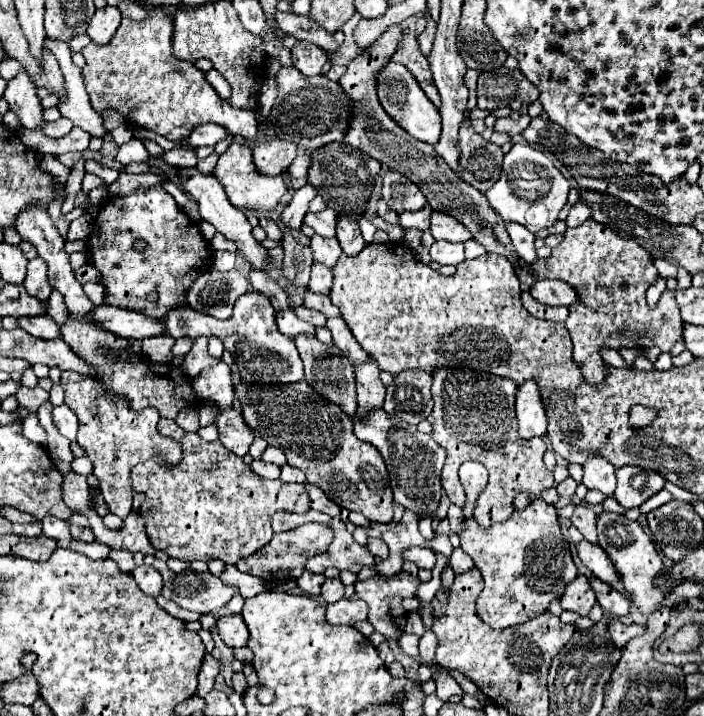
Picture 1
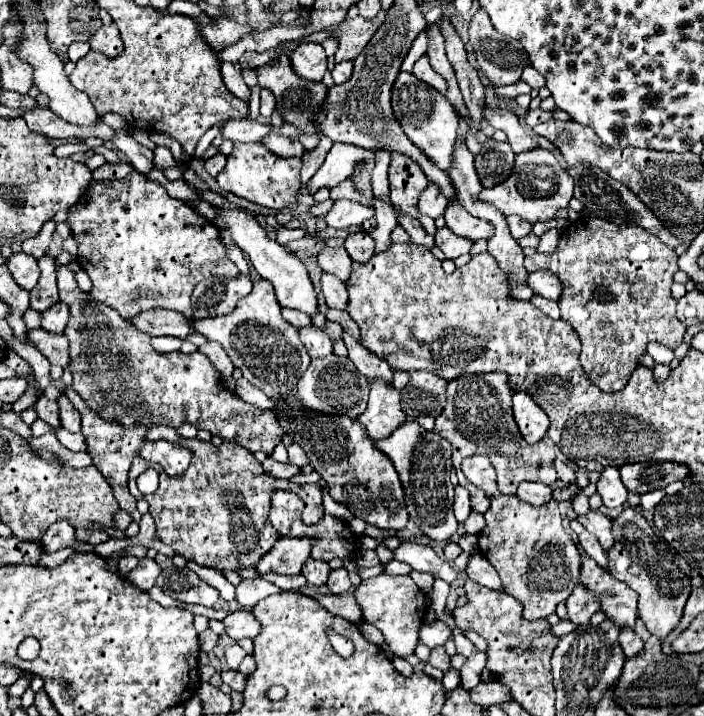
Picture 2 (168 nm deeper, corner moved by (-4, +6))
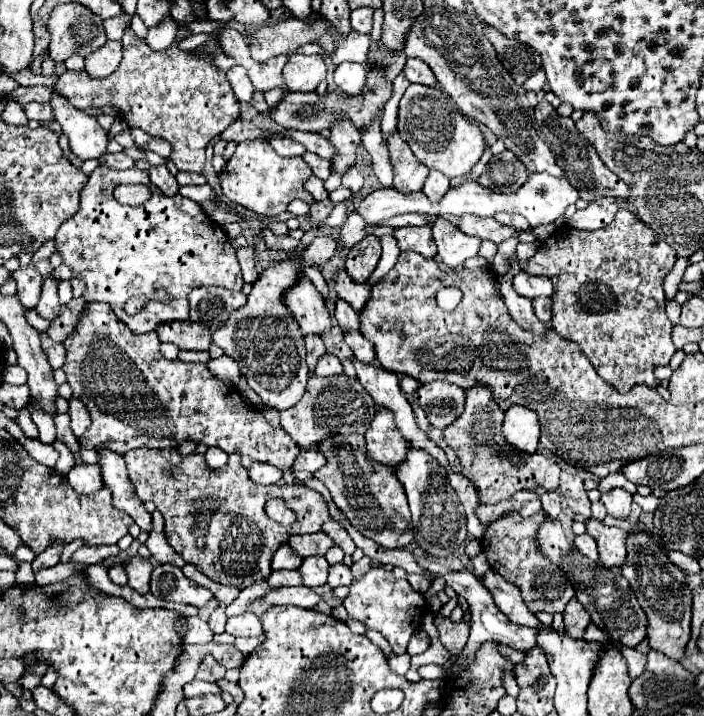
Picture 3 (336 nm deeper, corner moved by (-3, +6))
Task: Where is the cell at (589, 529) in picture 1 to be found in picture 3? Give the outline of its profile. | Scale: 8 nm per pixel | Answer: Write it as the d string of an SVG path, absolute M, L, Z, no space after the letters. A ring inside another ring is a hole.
M590 519L586 523L586 529L598 543L600 563L608 569L622 567L626 561L626 537L628 537L628 533L620 527L606 527L602 521L596 521L596 519Z

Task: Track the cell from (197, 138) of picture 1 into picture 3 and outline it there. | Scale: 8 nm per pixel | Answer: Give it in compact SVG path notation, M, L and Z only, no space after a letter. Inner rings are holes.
M282 131L280 135L284 137L292 137L298 143L302 143L310 153L316 153L328 161L332 161L332 157L336 155L336 149L330 145L328 139L324 139L320 133L304 133L304 131Z

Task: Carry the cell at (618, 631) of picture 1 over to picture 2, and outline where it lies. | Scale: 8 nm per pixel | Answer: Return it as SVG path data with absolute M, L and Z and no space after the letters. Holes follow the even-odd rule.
M623 627L623 629L619 631L619 645L623 647L625 655L631 657L633 653L639 653L639 651L641 651L643 639L635 633L635 629L631 629L631 627Z

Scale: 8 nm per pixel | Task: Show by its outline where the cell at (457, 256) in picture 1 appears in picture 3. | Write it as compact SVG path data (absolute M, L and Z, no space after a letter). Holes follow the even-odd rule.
M438 217L432 225L432 237L438 245L438 257L450 269L460 267L466 259L476 257L482 239L462 233L454 223L444 217Z

